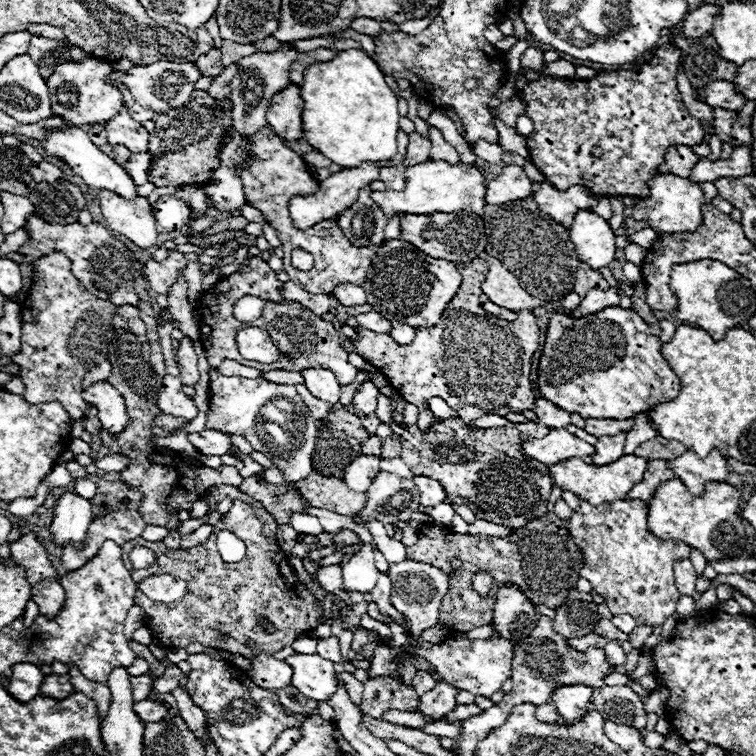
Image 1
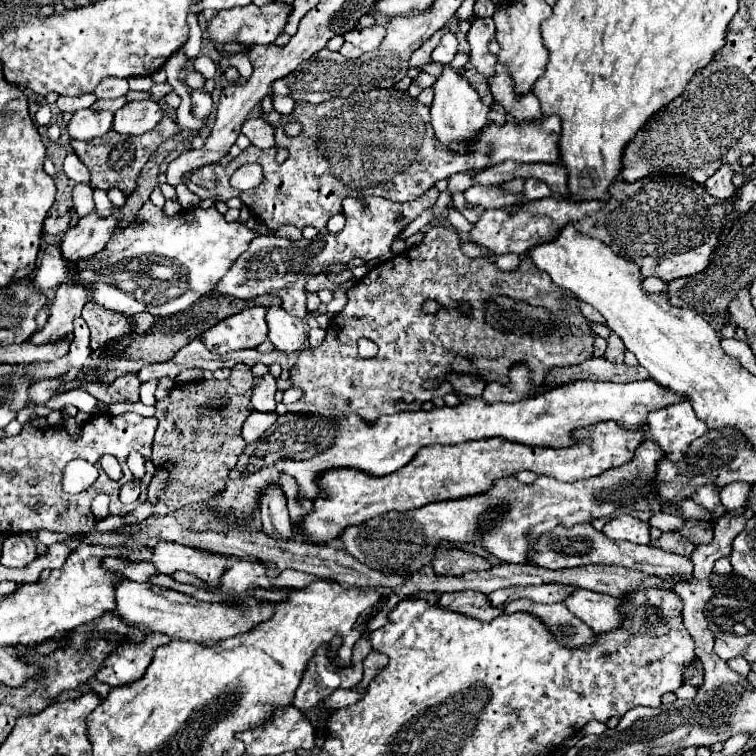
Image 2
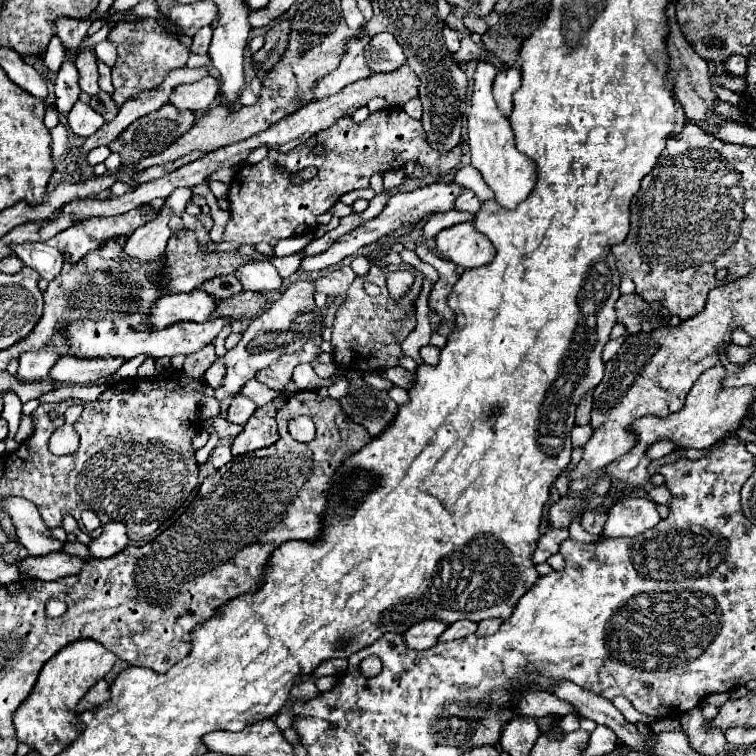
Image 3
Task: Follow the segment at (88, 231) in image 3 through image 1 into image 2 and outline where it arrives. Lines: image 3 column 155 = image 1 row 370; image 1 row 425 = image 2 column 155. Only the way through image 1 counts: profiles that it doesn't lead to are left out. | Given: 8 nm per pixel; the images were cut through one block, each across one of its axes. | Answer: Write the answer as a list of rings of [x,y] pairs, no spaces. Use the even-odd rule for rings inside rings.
[[[150,200],[138,210],[132,224],[118,228],[112,240],[96,256],[68,262],[62,256],[60,244],[54,242],[42,254],[40,266],[34,272],[34,288],[48,290],[60,284],[80,284],[88,290],[92,302],[106,306],[114,312],[136,316],[140,312],[150,312],[152,316],[170,316],[186,310],[200,296],[212,290],[212,284],[220,280],[232,260],[236,260],[252,238],[258,234],[240,222],[226,222],[222,214],[213,206],[204,210],[196,207],[188,213],[178,212],[166,216],[162,208],[154,206]],[[128,262],[132,262],[128,270]],[[168,300],[176,300],[176,306],[164,306]]]

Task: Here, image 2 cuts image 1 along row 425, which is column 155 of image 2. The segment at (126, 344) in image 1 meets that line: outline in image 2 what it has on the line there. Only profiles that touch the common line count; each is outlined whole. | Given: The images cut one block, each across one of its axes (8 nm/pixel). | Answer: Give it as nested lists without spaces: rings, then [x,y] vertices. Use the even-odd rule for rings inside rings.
[[[164,116],[164,120],[160,120],[160,124],[148,132],[148,134],[142,134],[142,136],[124,136],[124,134],[118,134],[114,130],[110,130],[106,136],[100,136],[96,140],[90,140],[90,142],[78,142],[78,140],[72,140],[72,148],[74,152],[78,154],[78,158],[84,162],[84,166],[88,168],[92,180],[92,188],[104,188],[108,190],[110,186],[118,186],[126,196],[134,192],[136,188],[136,180],[144,168],[144,164],[148,162],[148,158],[156,152],[156,148],[172,134],[178,132],[178,124]]]

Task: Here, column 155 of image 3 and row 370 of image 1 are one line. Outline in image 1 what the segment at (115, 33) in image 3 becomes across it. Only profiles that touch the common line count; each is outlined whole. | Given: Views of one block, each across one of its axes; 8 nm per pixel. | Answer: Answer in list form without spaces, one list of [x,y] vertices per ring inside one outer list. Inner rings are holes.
[[[50,252],[34,262],[32,286],[20,306],[24,336],[14,362],[20,366],[24,378],[26,402],[42,404],[58,400],[72,420],[82,418],[88,412],[88,402],[82,398],[80,382],[96,362],[108,358],[116,306],[90,294],[72,274],[72,260],[62,252]]]

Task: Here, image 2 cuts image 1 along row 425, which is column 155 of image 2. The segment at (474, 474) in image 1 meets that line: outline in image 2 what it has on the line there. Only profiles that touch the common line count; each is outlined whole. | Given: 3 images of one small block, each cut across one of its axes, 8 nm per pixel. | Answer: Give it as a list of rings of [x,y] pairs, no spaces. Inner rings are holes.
[[[164,398],[158,402],[158,430],[152,444],[152,462],[170,472],[170,482],[154,514],[170,514],[176,508],[192,502],[210,502],[216,492],[224,490],[230,472],[234,470],[238,456],[246,450],[246,442],[240,436],[242,424],[248,416],[244,408],[210,406],[210,404],[184,404]]]

